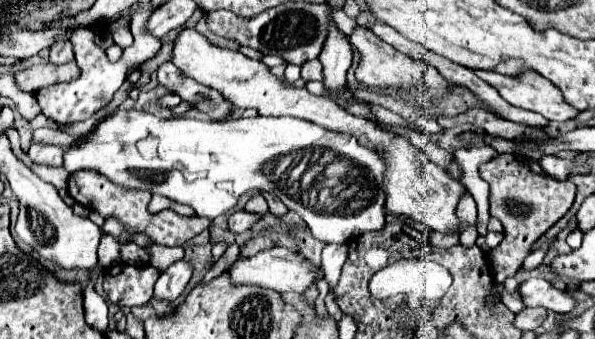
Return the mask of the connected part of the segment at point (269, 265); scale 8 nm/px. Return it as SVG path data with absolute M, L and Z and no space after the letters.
M280 245L266 249L262 253L256 253L252 257L236 257L236 261L232 261L228 265L226 273L230 275L230 279L236 285L258 285L258 287L264 287L264 289L280 291L280 293L286 293L286 291L304 293L314 279L322 277L322 271L318 267L314 267L308 259L304 259L300 253L284 249Z

